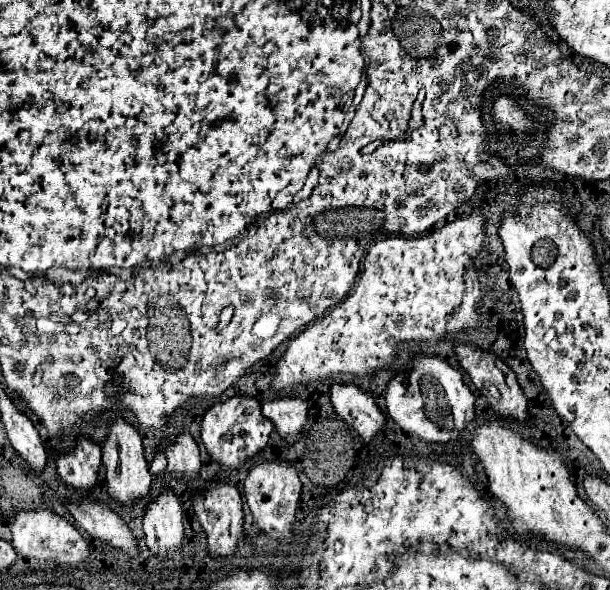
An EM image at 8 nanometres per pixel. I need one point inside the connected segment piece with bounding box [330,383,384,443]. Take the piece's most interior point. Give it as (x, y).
(355, 406)

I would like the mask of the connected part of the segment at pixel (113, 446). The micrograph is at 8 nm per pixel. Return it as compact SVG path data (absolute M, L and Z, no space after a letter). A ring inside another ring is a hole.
M114 417L108 421L108 435L106 435L106 443L102 447L102 461L106 465L106 479L108 479L110 497L120 501L122 505L132 505L134 501L148 495L150 471L148 471L148 463L144 459L142 437L140 437L138 429L132 427L122 417Z

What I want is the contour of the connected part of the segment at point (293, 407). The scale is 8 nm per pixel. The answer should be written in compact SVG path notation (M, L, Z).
M282 397L274 401L264 401L264 417L268 417L286 443L300 439L300 431L306 423L306 403L298 397Z

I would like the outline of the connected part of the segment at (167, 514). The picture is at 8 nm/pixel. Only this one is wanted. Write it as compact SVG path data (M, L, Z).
M162 487L160 495L146 505L144 533L146 545L156 555L172 553L182 545L182 509L174 489Z

